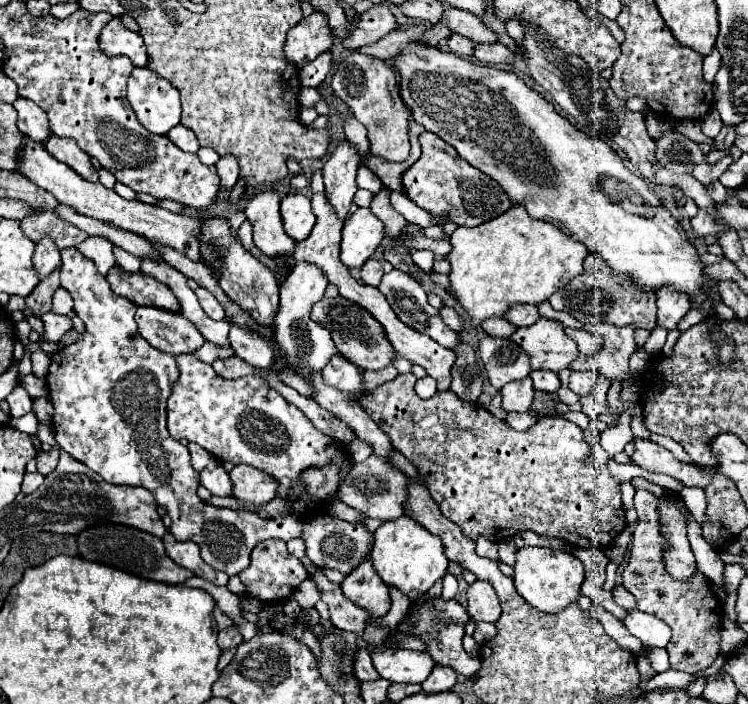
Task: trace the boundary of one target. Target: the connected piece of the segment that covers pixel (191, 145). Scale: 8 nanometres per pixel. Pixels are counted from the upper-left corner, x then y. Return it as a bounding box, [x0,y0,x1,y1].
[166,124,200,152]

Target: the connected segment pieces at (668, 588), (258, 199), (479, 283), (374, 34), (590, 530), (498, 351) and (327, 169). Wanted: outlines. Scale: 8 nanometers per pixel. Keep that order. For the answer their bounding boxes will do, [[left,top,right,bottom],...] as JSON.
[[622,494,722,674],[246,192,296,256],[446,206,588,328],[344,4,398,48],[360,374,626,550],[478,336,532,390],[322,142,360,222]]

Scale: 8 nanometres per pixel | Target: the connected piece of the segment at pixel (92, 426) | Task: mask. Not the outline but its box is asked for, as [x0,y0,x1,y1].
[46,246,302,576]

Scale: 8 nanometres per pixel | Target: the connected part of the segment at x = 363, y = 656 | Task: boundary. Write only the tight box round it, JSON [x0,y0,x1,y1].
[356,650,380,682]

